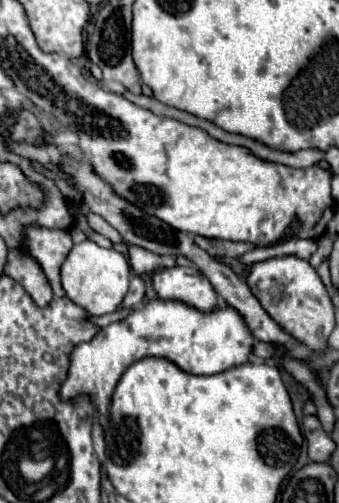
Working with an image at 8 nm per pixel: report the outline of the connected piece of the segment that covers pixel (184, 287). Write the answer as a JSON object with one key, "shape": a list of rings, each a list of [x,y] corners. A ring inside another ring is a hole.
{"shape":[[[174,266],[154,273],[152,287],[160,299],[180,299],[202,311],[212,311],[218,303],[210,281],[194,267]]]}

